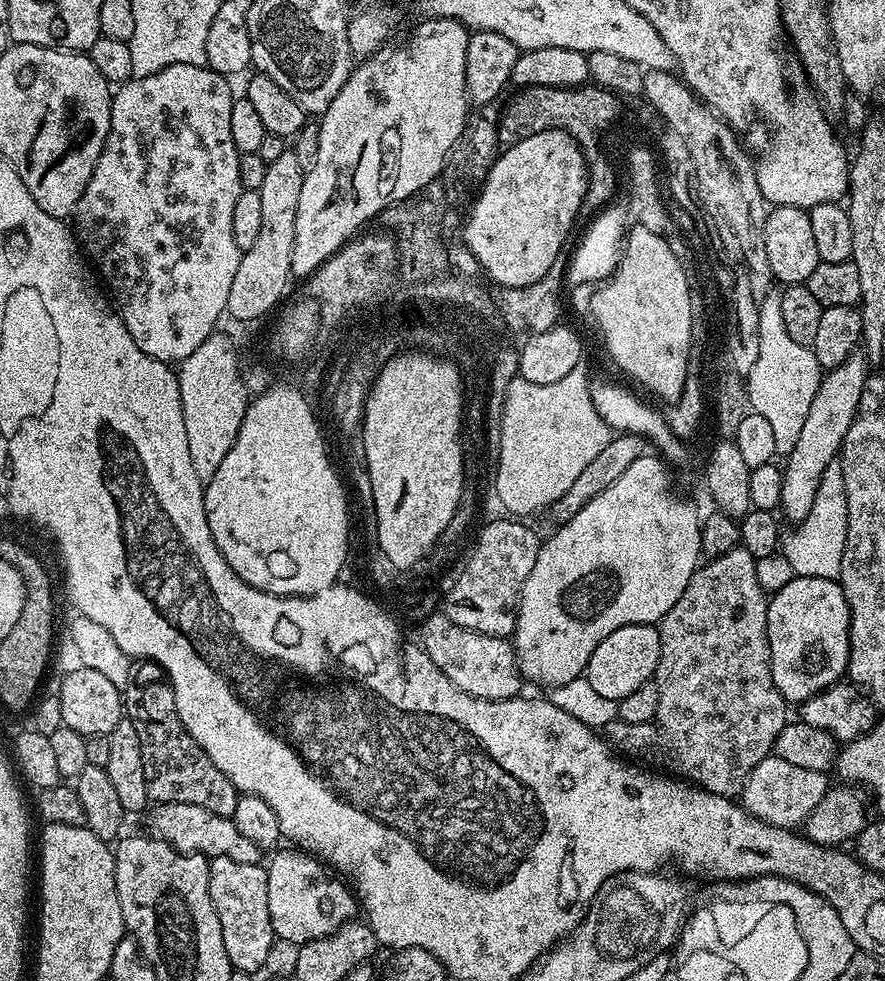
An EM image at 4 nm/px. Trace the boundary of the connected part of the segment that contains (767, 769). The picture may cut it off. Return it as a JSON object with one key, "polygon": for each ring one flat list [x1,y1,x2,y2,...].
{"polygon":[[775,754,762,758,744,783,742,803,751,816,779,828,795,829,803,825,830,787,829,777,818,770,806,770,806,766,793,766,786,758]]}

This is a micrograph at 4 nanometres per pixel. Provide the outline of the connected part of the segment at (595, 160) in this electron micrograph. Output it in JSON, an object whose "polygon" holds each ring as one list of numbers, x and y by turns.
{"polygon":[[534,86,532,89,521,88,515,94,517,96,510,97,508,100,508,105,501,110,500,125,497,126,496,132,494,131,495,139,499,141,499,143,501,140,501,145,503,145,504,148,509,148,518,142,522,142,522,138,530,138,530,134,538,134,542,130,550,130,551,128,560,128,564,132,568,132,572,135,577,144,579,144,580,151,584,154,584,162,588,166,588,176,608,176,608,164,604,164,604,156,600,156,600,148,596,148,596,128,600,128,600,120,604,120,604,116,608,116,608,108,612,108,612,97,616,95,615,92,610,92,607,88,598,88,595,86,581,86,579,88,551,88,550,86]]}

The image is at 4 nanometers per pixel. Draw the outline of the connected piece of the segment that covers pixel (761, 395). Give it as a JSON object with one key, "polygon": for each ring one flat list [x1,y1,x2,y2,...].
{"polygon":[[769,293,759,305,758,359,744,380,747,403,751,411,761,414,762,418,766,419,766,422,772,427,774,446,777,453,786,456,794,448,795,443,798,442,799,431,802,430,802,425,806,422,810,403,814,400,824,372,811,347,794,342,790,338,790,334,786,333,786,326,783,325,782,302,779,293]]}

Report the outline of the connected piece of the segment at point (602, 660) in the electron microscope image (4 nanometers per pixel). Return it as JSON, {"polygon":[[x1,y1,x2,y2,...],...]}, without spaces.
{"polygon":[[631,624,622,626,622,630,614,630,602,642,598,642,598,650,590,654,590,662,586,669,586,678,594,691,602,694,602,698,620,701,626,694,638,690,646,681,653,679,660,657,660,630,655,624]]}

